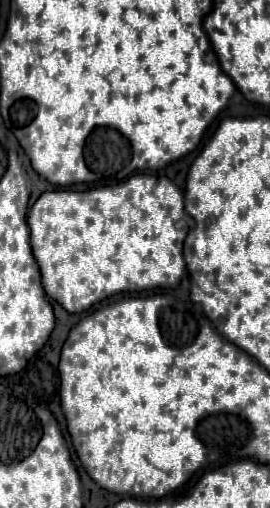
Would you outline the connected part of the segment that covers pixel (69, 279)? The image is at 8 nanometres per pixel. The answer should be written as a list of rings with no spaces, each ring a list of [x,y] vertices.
[[[135,174],[129,180],[115,184],[115,186],[103,186],[103,188],[91,188],[85,192],[77,190],[57,190],[57,192],[43,192],[39,200],[33,204],[33,208],[27,214],[27,224],[31,230],[31,246],[33,246],[33,256],[41,268],[43,276],[43,288],[47,296],[55,302],[59,302],[67,312],[79,314],[89,310],[93,304],[119,294],[119,292],[145,292],[145,290],[155,290],[155,288],[177,288],[181,278],[187,274],[187,266],[183,260],[183,240],[189,234],[189,230],[195,228],[195,220],[185,212],[183,204],[183,194],[181,190],[167,178],[167,176],[153,176],[153,174]]]

